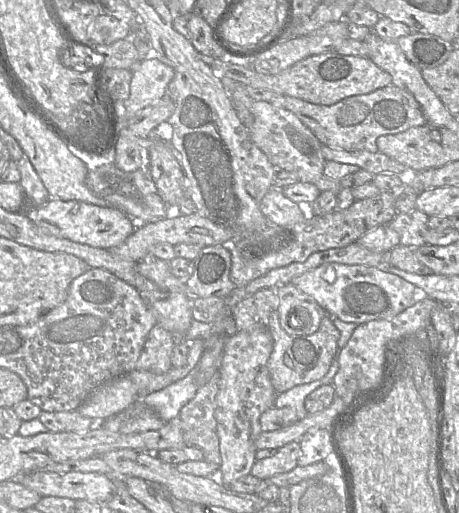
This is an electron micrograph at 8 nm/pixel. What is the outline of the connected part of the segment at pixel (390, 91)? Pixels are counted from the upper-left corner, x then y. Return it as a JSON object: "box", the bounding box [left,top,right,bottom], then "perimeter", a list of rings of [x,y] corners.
{"box":[245,84,427,151],"perimeter":[[[393,84],[363,95],[354,95],[333,105],[318,105],[279,94],[274,91],[245,85],[247,94],[255,101],[265,101],[271,105],[294,113],[306,125],[319,141],[335,149],[347,151],[378,151],[377,139],[383,135],[404,132],[411,127],[427,123],[422,109],[412,94]]]}

